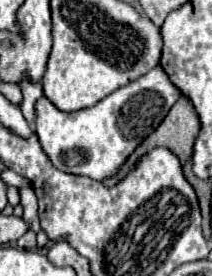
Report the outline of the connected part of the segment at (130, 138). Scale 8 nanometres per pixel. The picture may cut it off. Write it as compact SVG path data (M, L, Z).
M155 67L87 109L67 113L57 109L45 95L39 97L35 103L35 133L45 155L59 171L103 181L105 177L115 175L135 147L159 127L179 97L181 93L177 91L175 97L175 85L169 81L167 73L161 67Z

